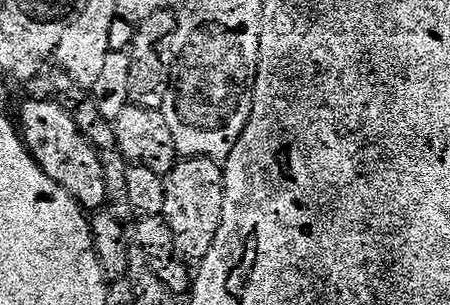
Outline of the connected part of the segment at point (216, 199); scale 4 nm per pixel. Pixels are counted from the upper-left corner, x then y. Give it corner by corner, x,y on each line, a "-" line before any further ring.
181,158
173,171
164,175
164,179
161,217
171,228
173,249
182,259
199,264
207,252
211,252
211,244
215,244
215,232
219,232
219,224
223,220
225,172
222,163
216,158

